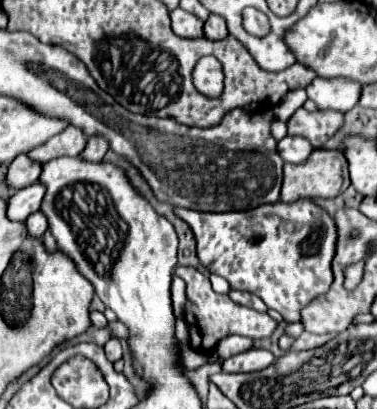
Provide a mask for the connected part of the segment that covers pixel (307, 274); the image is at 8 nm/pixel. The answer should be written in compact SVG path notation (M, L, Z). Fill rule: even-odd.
M301 198L293 204L277 202L267 206L257 206L255 210L243 210L243 212L197 212L187 208L173 208L175 214L187 222L191 228L195 242L197 242L197 258L199 262L211 272L221 278L225 278L231 286L231 290L243 290L259 296L267 308L277 310L285 322L299 322L299 312L305 308L311 300L325 294L333 282L333 270L331 262L335 258L335 246L337 246L337 230L333 218L315 204L313 198ZM249 222L257 222L257 234L253 234L253 228Z

